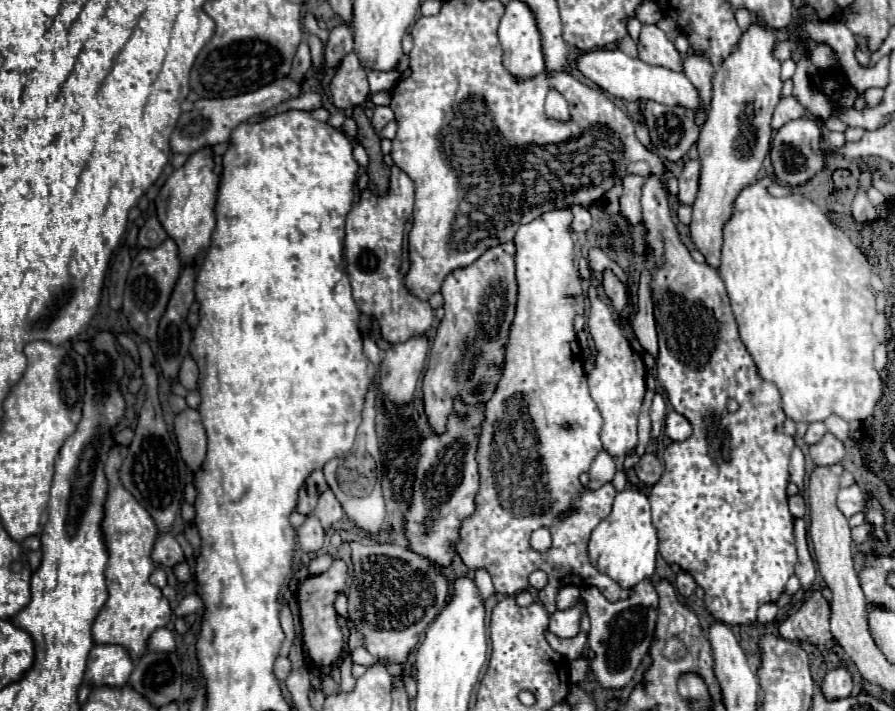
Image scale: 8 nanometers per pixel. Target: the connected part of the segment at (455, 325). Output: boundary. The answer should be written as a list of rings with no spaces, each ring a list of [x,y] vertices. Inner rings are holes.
[[[503,243],[487,249],[473,265],[451,271],[441,287],[445,297],[445,317],[437,327],[429,351],[429,367],[423,377],[423,403],[433,435],[443,435],[447,419],[455,413],[455,401],[483,405],[495,393],[503,373],[505,345],[515,317],[515,245]]]

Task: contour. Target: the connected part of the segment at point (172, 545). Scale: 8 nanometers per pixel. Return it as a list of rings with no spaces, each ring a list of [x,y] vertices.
[[[167,533],[163,537],[157,537],[151,557],[153,557],[153,561],[157,561],[163,567],[175,567],[177,563],[185,561],[183,549],[179,547],[179,543],[175,541],[175,537],[171,533]]]

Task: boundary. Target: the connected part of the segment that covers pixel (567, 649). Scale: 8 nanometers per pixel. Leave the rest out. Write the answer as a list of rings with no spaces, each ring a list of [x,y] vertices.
[[[583,615],[583,617],[581,617],[581,629],[579,629],[577,637],[559,639],[559,637],[555,637],[553,633],[547,631],[547,641],[549,641],[549,645],[551,645],[557,653],[561,653],[563,657],[567,657],[567,659],[577,659],[577,657],[581,657],[581,653],[583,653],[583,649],[585,649],[587,631],[589,631],[589,617]]]

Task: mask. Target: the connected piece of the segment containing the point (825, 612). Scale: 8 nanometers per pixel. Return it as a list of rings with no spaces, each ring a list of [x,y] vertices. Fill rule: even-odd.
[[[815,591],[797,613],[779,625],[783,639],[811,641],[817,647],[831,647],[833,637],[829,631],[829,603]]]

